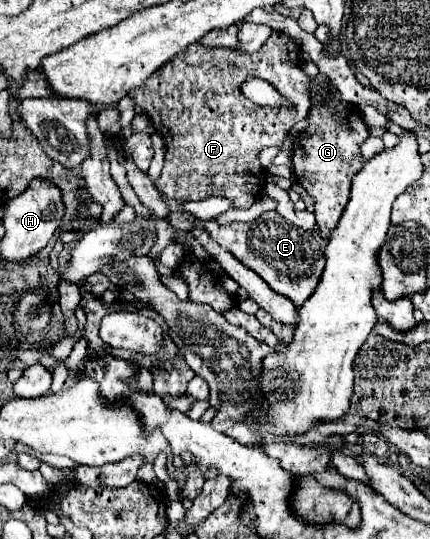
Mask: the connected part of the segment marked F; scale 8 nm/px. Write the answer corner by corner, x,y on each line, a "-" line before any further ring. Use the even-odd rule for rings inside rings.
274,33
260,51
256,53
238,53
236,49
226,47
206,47
202,43
190,45
182,57
174,57
168,61
146,85
132,89
128,95
134,99
136,105
144,109
144,113
152,119
156,131
164,137
166,143
166,159
160,179
156,187
168,197
190,197
190,199
206,199
212,195
226,197
234,201
236,207
246,209
260,197
264,185
264,169
258,163
258,153
264,147
280,145
288,133
288,129
306,119
310,111
310,97
308,97
310,77
300,69
300,49
286,37
284,33
-
246,77
262,77
270,81
284,97
294,103
294,109
288,107
260,107
248,101
240,93
240,85

